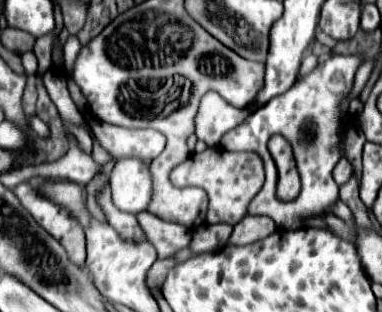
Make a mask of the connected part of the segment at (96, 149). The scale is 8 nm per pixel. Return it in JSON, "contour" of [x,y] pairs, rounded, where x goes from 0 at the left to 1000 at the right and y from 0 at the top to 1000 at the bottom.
{"contour":[[[246,439],[246,471],[241,471],[241,490],[236,490],[236,497],[241,497],[241,510],[246,510],[262,535],[272,535],[272,529],[293,510],[293,497],[262,465],[262,452],[257,452],[251,439]]]}

